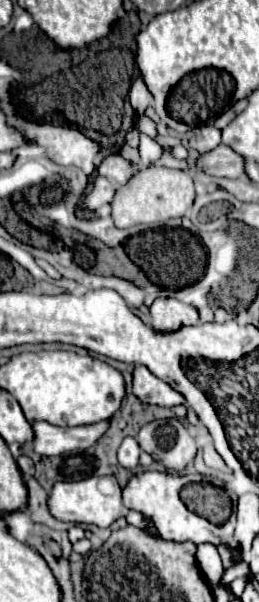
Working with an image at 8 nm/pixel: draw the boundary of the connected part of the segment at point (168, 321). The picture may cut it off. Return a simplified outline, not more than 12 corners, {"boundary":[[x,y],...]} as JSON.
{"boundary":[[175,298],[151,304],[151,326],[163,334],[199,324],[193,306]]}

